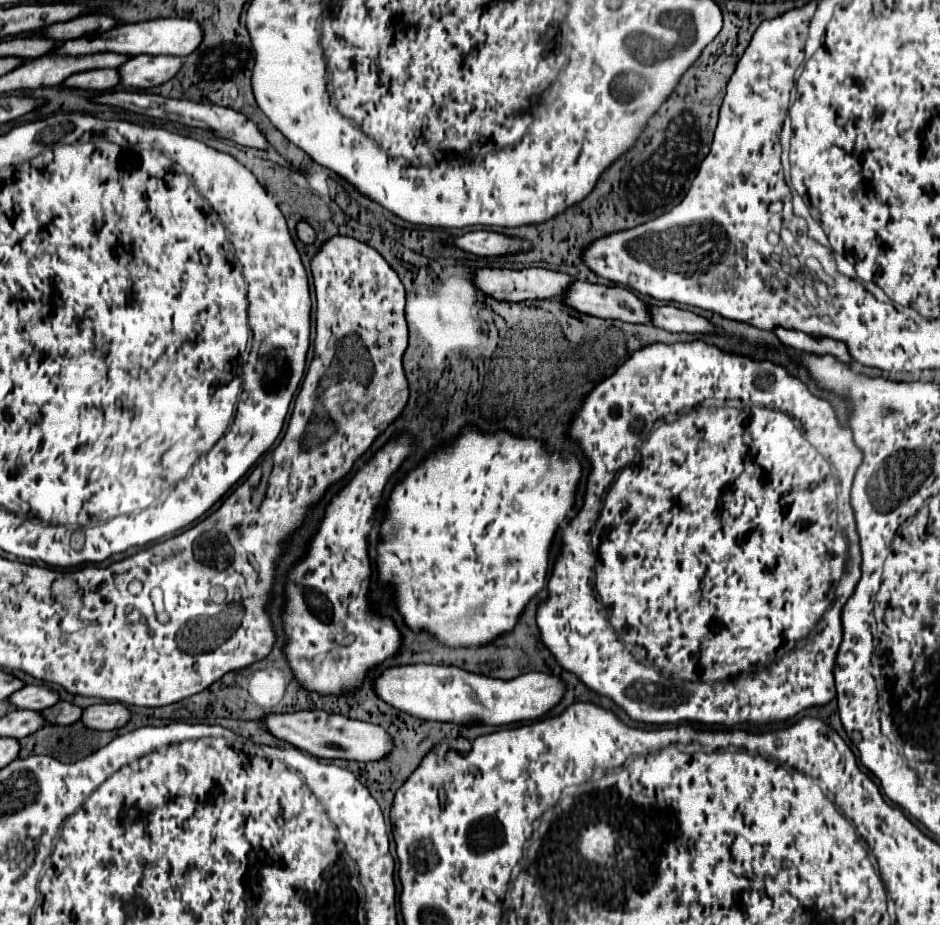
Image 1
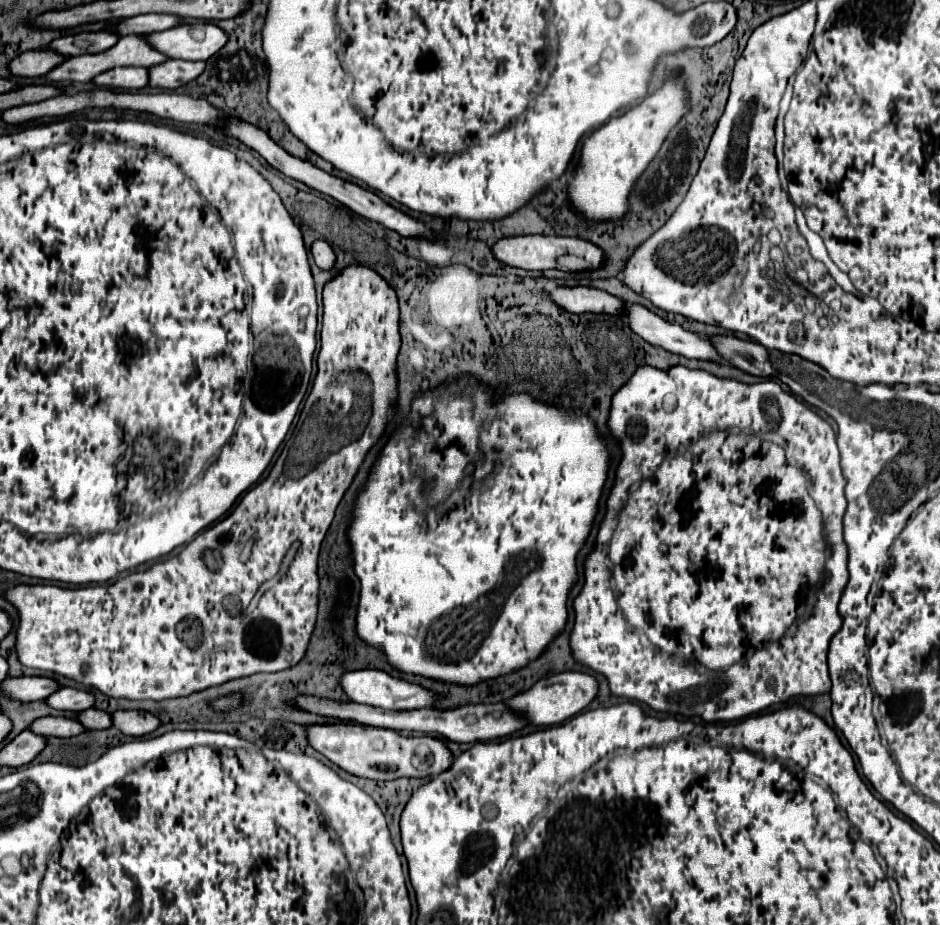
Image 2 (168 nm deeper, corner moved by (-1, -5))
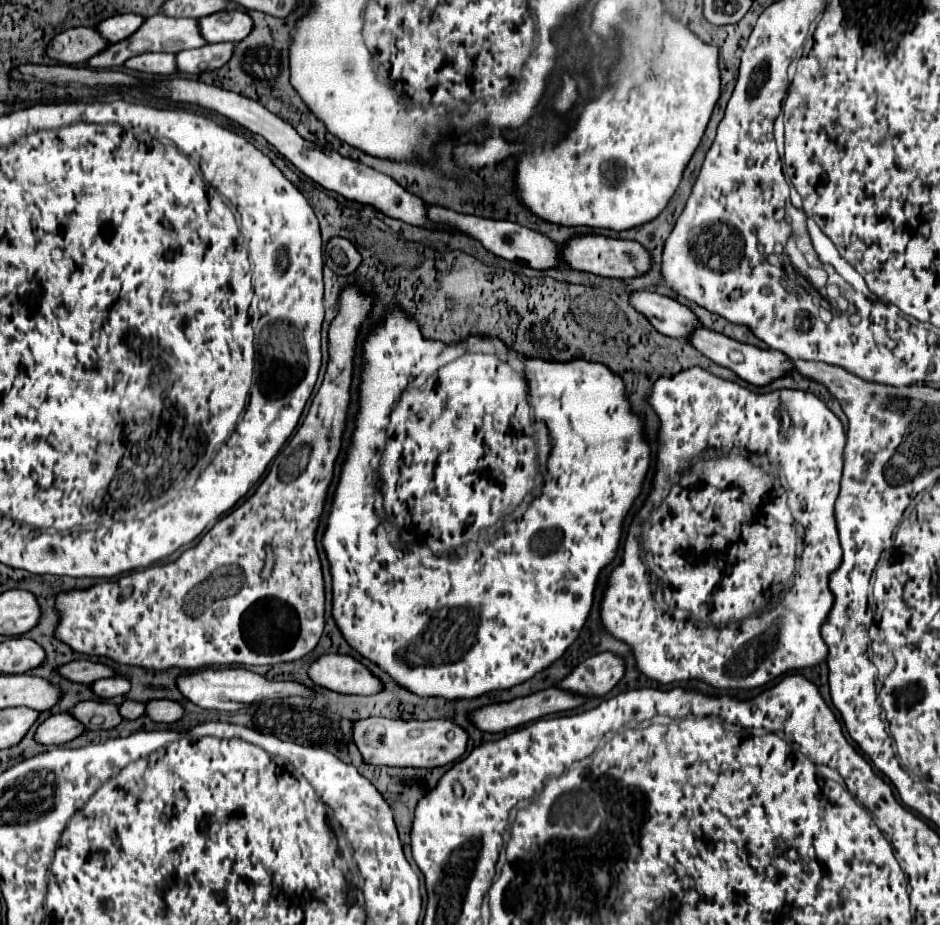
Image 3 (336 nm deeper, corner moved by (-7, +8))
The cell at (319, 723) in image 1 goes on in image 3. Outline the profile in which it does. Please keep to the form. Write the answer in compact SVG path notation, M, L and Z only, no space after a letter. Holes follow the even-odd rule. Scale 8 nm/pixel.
M370 717L354 723L354 741L366 763L388 767L440 767L460 759L466 751L468 733L448 721L402 721Z

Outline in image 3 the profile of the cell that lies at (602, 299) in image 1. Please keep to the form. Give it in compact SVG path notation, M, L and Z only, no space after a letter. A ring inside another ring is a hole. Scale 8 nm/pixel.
M706 327L694 331L694 335L690 339L690 345L694 345L702 355L712 359L714 363L732 369L740 379L744 379L744 381L748 381L756 387L766 387L772 381L776 381L780 377L786 377L794 369L794 361L780 351L758 349L754 345L744 345L744 343L738 343L738 341L734 341L734 339L722 335L722 333L716 333L712 329L706 329Z

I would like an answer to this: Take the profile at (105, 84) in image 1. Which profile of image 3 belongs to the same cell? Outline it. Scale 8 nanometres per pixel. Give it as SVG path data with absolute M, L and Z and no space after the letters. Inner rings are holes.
M142 53L138 57L132 57L124 63L128 69L138 73L150 73L150 75L176 75L176 55L174 53Z

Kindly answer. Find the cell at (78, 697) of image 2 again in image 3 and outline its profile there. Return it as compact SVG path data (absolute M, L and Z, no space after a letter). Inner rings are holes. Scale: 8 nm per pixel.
M114 677L114 679L102 679L102 681L96 681L92 685L94 693L102 699L112 699L112 697L120 697L120 695L126 695L130 691L130 681L124 679L124 677Z

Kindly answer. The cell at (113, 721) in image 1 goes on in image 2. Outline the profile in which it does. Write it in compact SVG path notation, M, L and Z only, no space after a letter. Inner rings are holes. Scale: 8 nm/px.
M118 710L112 714L112 726L126 736L144 736L156 730L160 720L144 710Z

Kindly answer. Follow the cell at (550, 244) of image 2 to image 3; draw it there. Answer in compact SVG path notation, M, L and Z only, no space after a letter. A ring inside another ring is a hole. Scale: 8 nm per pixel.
M604 235L574 237L566 245L562 245L562 259L572 269L588 271L588 273L596 273L596 275L612 277L612 279L634 279L634 277L640 277L652 269L652 255L638 241L610 239Z

